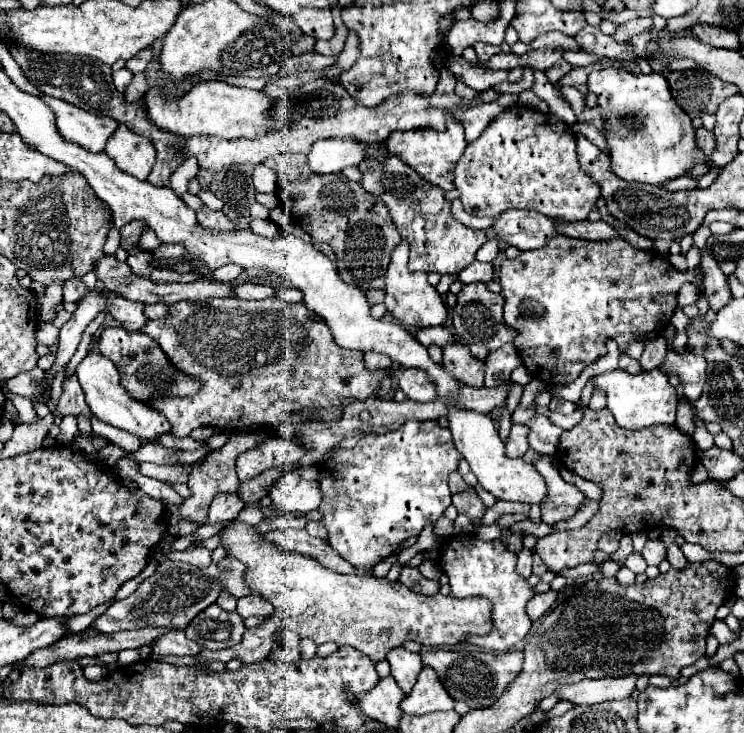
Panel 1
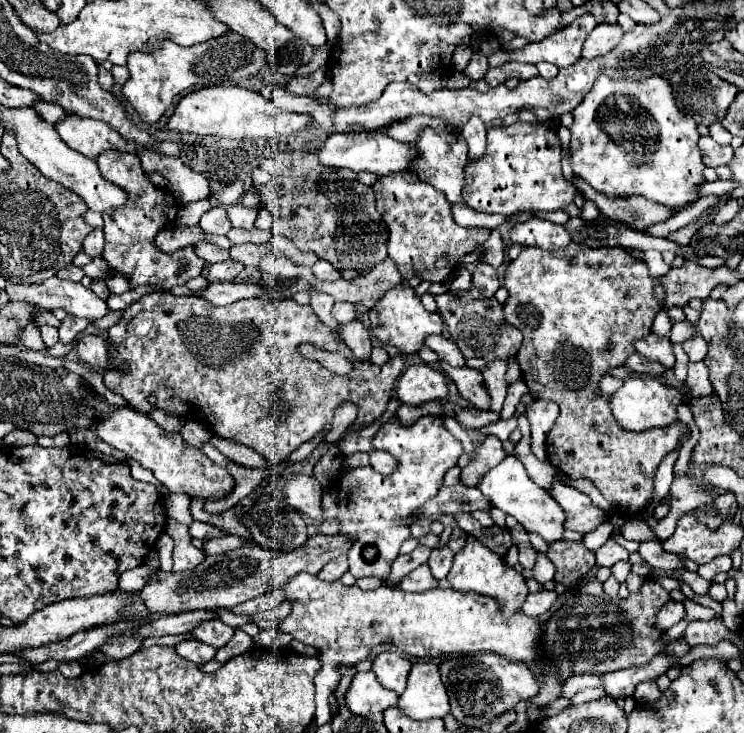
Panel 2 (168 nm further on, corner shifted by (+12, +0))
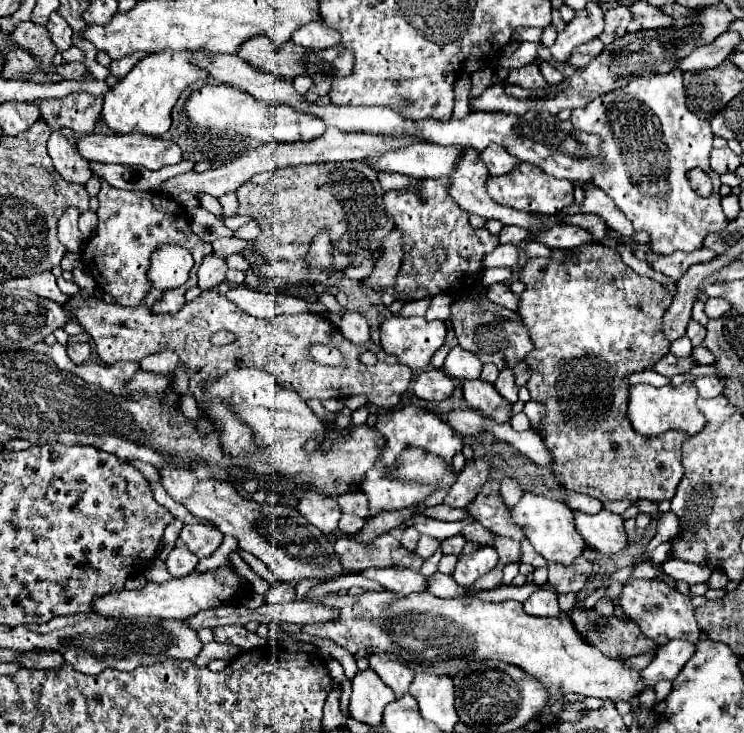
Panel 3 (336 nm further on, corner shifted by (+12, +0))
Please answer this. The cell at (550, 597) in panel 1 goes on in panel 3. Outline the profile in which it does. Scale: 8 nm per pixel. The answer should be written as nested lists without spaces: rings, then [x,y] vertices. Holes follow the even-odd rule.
[[[538,589],[524,601],[524,611],[534,617],[558,617],[558,595],[550,589]]]

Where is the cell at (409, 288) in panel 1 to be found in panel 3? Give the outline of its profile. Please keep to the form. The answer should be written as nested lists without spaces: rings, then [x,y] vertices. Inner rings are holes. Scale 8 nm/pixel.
[[[388,317],[380,325],[380,345],[388,355],[398,357],[398,361],[412,371],[422,371],[430,365],[432,355],[444,345],[446,339],[446,323],[444,321],[426,321],[424,317]]]

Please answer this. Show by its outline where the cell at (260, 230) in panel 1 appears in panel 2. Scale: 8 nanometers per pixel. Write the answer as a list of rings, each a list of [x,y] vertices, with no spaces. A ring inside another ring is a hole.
[[[236,203],[236,205],[230,205],[226,211],[228,211],[228,217],[232,221],[232,227],[246,229],[246,231],[254,229],[254,221],[256,221],[258,209],[248,209],[248,207]]]

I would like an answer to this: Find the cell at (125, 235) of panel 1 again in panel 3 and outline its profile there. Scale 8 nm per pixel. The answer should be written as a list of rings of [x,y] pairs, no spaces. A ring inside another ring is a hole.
[[[102,181],[102,189],[98,193],[98,229],[96,233],[84,243],[80,251],[80,259],[98,283],[98,287],[112,295],[116,305],[122,307],[136,307],[146,291],[148,291],[148,277],[144,277],[144,271],[148,271],[148,255],[160,245],[160,243],[176,243],[180,247],[186,247],[194,257],[194,269],[190,273],[190,279],[174,289],[166,291],[160,302],[153,306],[153,312],[174,314],[180,311],[186,303],[184,293],[190,287],[196,287],[196,271],[202,265],[202,259],[212,255],[212,245],[204,243],[196,233],[190,229],[188,213],[184,207],[180,207],[174,199],[164,199],[150,191],[126,191],[126,189],[114,189],[108,183]]]

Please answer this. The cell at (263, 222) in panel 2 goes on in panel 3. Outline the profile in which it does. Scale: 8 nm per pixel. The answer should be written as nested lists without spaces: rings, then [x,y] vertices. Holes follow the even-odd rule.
[[[248,221],[248,223],[244,223],[238,231],[234,231],[234,235],[240,237],[240,239],[258,239],[258,235],[260,235],[260,225],[258,225],[256,221]]]

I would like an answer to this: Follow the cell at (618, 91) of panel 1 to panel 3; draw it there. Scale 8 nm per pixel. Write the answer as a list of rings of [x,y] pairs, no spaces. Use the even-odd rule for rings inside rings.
[[[678,69],[666,75],[648,75],[632,79],[624,91],[612,91],[602,97],[596,97],[586,109],[572,111],[572,125],[580,127],[580,131],[596,133],[602,137],[604,143],[604,161],[610,165],[608,171],[596,175],[596,187],[600,187],[606,195],[614,199],[618,209],[632,221],[634,231],[646,231],[650,235],[650,249],[660,255],[668,255],[672,251],[696,251],[702,249],[704,237],[708,233],[718,233],[728,227],[728,219],[720,207],[720,175],[710,169],[710,151],[712,151],[712,131],[708,121],[698,119],[686,107],[686,93],[682,85],[682,73]],[[694,167],[706,171],[714,183],[714,189],[708,197],[696,195],[690,187],[686,173]]]

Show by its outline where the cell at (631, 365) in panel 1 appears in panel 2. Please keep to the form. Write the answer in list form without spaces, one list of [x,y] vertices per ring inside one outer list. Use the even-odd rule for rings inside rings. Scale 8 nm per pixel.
[[[634,353],[626,359],[624,363],[626,369],[634,371],[634,373],[650,373],[650,375],[660,375],[662,373],[662,367],[660,363],[652,363],[650,359],[644,359],[640,353]]]

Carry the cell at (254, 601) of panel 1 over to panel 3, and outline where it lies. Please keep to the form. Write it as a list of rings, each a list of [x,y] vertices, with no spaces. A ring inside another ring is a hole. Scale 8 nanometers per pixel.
[[[278,583],[274,587],[270,587],[268,595],[264,597],[264,601],[274,601],[274,603],[288,603],[296,599],[296,587],[292,583]]]

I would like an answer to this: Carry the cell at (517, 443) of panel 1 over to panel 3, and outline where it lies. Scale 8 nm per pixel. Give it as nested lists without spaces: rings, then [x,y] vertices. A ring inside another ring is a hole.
[[[488,459],[466,461],[464,469],[458,475],[458,481],[452,485],[450,493],[444,497],[442,503],[446,503],[448,507],[454,507],[454,509],[466,509],[468,503],[472,503],[476,499],[482,485],[486,483],[488,469],[490,469]]]

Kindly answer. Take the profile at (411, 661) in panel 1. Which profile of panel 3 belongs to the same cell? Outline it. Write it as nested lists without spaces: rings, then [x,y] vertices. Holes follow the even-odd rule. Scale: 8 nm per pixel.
[[[370,655],[370,667],[394,691],[396,697],[402,697],[408,693],[408,687],[414,679],[414,671],[410,667],[398,661],[392,661],[388,657],[380,657],[380,655]]]

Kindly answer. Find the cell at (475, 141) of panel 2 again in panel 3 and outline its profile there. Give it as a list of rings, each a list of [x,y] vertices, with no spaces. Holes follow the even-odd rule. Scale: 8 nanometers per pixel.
[[[496,143],[488,145],[488,147],[480,153],[480,157],[482,157],[484,163],[488,165],[490,175],[496,175],[496,177],[508,175],[514,167],[518,167],[518,165],[522,163],[518,157],[510,155],[508,151],[504,151],[504,147],[500,147],[500,145],[496,145]]]

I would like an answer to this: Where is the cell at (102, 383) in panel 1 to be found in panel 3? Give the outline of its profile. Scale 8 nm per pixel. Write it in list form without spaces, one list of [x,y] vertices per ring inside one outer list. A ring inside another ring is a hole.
[[[184,465],[166,467],[160,473],[162,485],[172,499],[188,507],[192,515],[214,521],[220,533],[236,537],[238,547],[258,557],[274,573],[278,581],[300,583],[302,579],[334,579],[352,573],[342,567],[330,537],[318,531],[316,527],[308,525],[308,521],[296,509],[270,507],[260,505],[256,501],[248,501],[240,497],[230,483],[216,483],[212,479],[198,481],[196,475],[192,475],[192,469]]]

